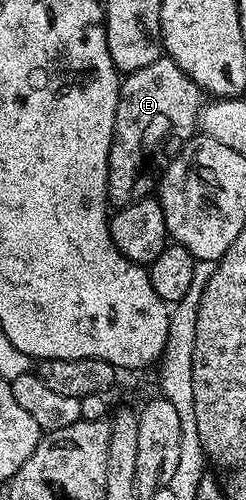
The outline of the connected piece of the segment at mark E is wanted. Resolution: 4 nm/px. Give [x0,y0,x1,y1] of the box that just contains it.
[108,57,203,208]

